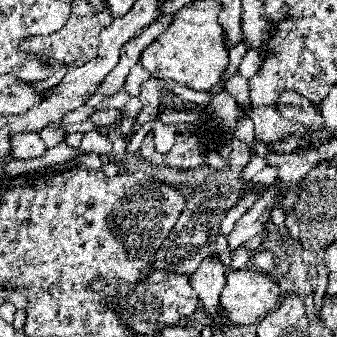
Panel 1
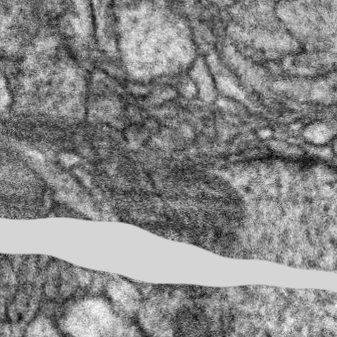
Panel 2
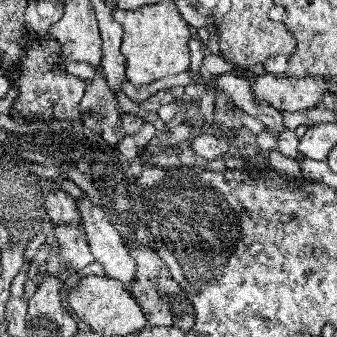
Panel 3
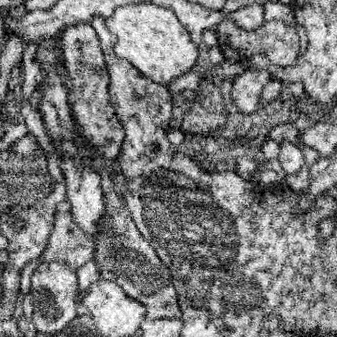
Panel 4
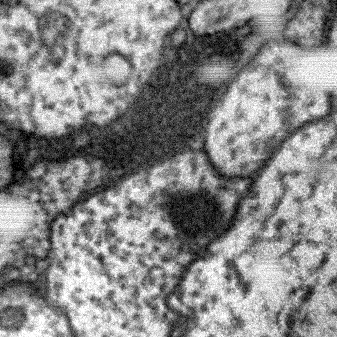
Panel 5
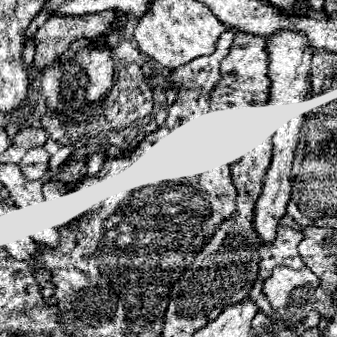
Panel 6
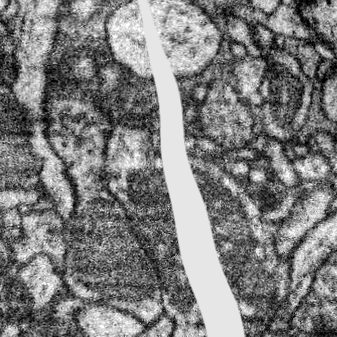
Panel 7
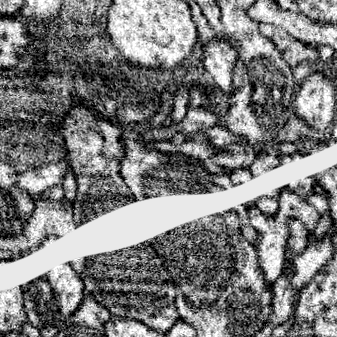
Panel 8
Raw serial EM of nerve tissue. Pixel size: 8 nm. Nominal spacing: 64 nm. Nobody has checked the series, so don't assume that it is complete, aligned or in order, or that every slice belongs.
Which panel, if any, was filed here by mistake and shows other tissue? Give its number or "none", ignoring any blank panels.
5

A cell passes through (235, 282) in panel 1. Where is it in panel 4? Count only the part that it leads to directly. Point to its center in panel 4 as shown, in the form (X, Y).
(115, 316)

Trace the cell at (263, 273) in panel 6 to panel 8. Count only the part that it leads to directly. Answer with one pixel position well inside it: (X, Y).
(48, 219)

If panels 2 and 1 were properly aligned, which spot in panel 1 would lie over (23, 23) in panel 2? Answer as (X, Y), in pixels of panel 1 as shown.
(312, 27)

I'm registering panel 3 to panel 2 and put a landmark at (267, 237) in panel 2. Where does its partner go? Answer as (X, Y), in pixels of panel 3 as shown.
(265, 255)

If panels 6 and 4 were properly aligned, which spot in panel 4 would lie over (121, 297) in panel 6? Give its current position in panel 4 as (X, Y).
(213, 278)

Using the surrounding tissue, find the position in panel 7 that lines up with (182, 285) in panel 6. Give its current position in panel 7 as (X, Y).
(148, 268)

